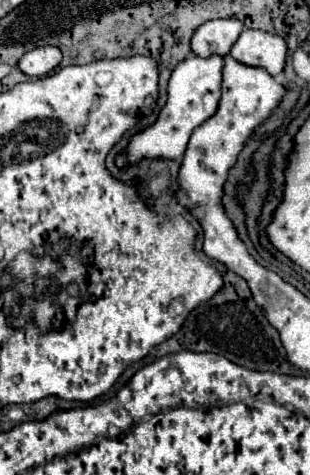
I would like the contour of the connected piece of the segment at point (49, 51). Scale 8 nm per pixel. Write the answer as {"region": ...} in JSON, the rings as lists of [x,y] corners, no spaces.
{"region":[[[38,47],[34,51],[28,51],[20,61],[18,67],[22,73],[32,77],[42,77],[50,73],[54,67],[58,67],[62,61],[62,53],[58,47]]]}

